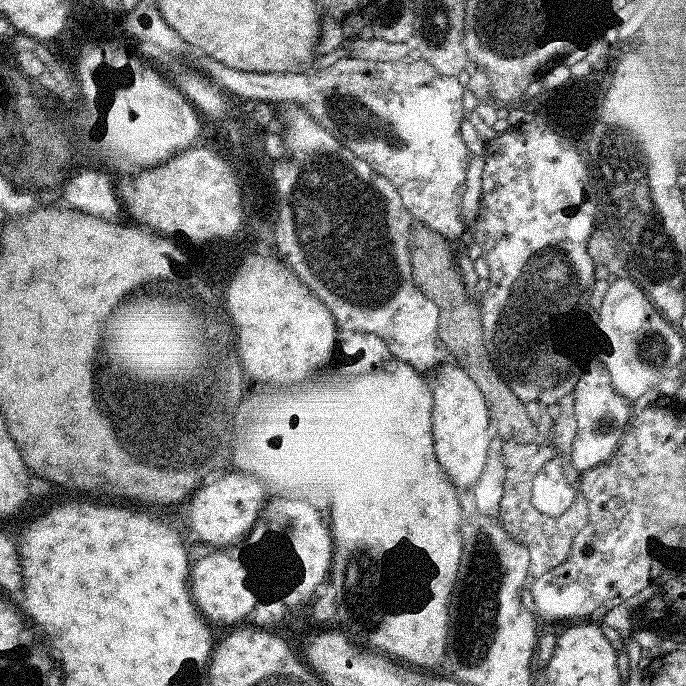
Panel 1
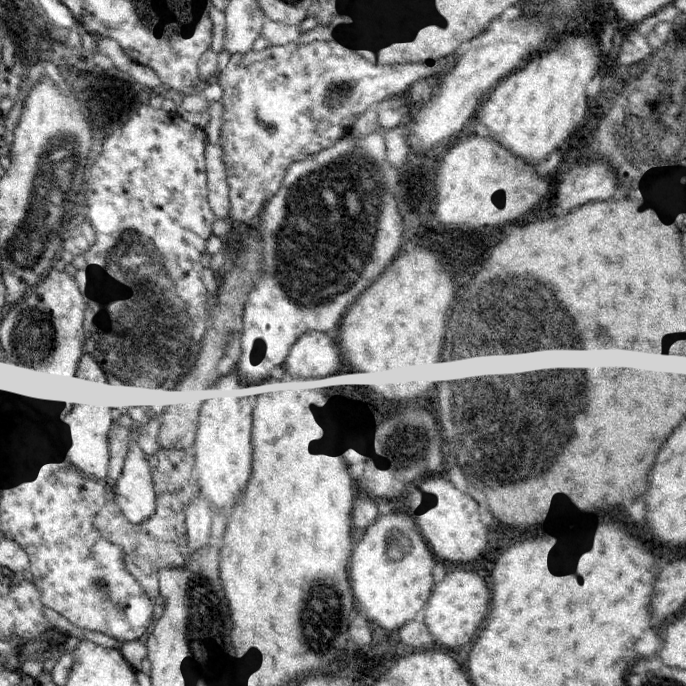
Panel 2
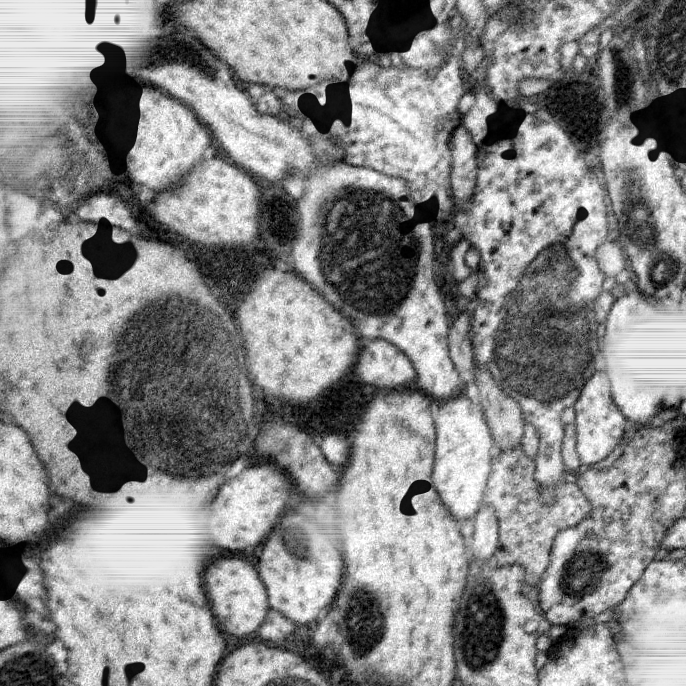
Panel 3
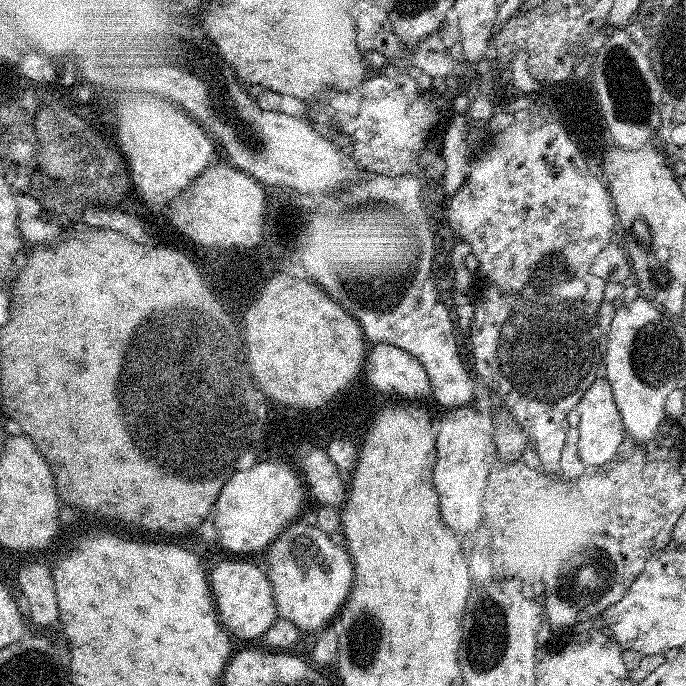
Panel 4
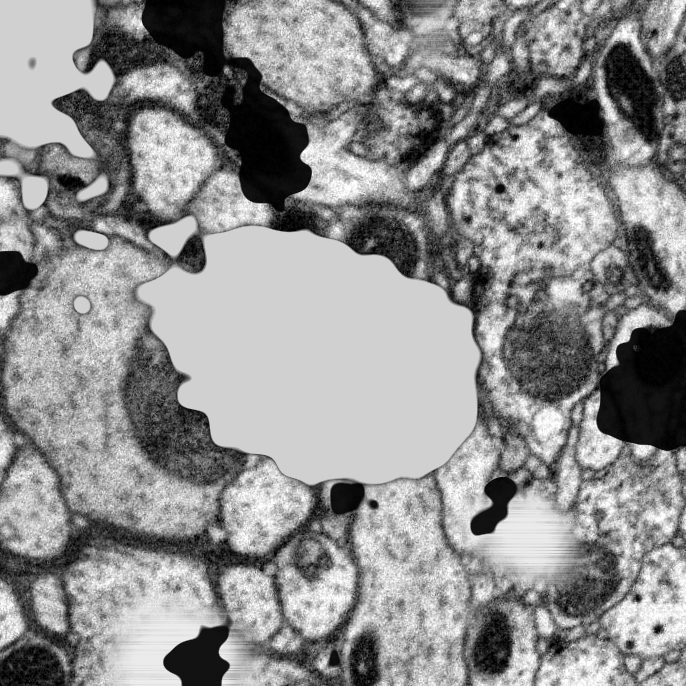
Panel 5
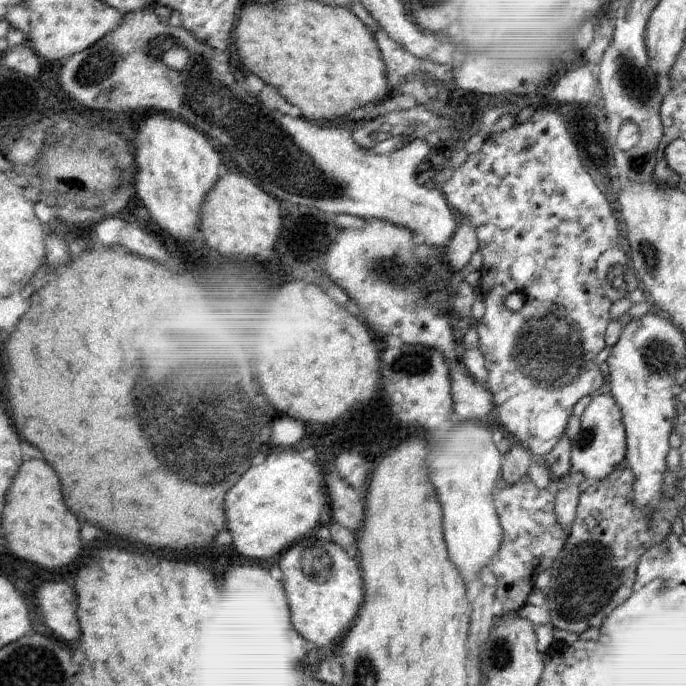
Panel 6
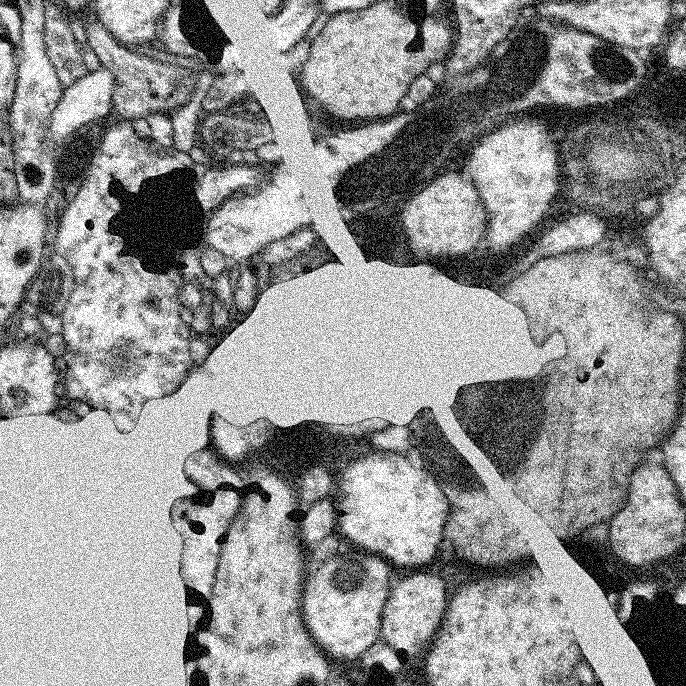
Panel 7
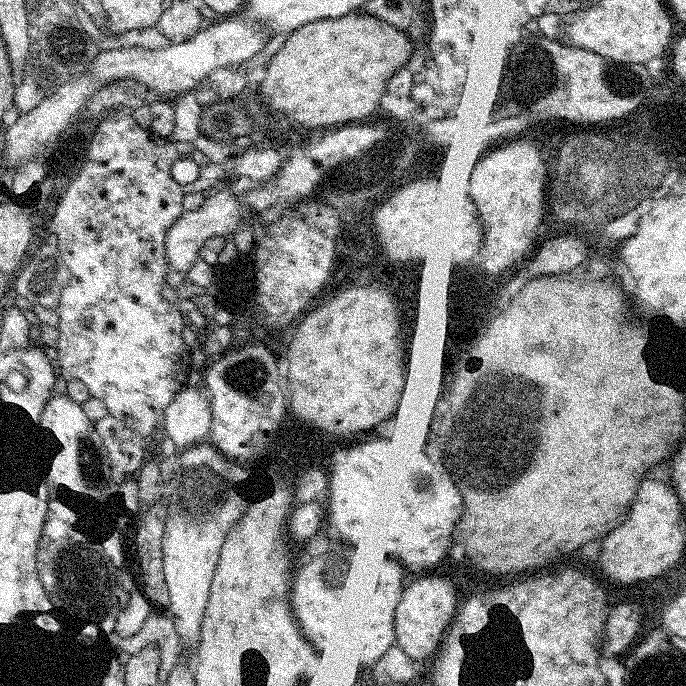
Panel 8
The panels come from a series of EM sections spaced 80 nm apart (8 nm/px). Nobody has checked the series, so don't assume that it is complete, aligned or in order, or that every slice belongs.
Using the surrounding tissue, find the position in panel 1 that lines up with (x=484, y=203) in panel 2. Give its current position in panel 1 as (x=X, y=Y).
(x=201, y=219)

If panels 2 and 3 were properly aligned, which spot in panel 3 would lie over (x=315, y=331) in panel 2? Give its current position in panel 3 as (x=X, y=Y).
(x=370, y=336)

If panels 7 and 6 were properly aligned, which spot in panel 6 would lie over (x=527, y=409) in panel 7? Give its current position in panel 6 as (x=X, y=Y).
(x=163, y=412)

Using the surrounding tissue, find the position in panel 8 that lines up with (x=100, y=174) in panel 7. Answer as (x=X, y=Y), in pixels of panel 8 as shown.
(x=96, y=160)

